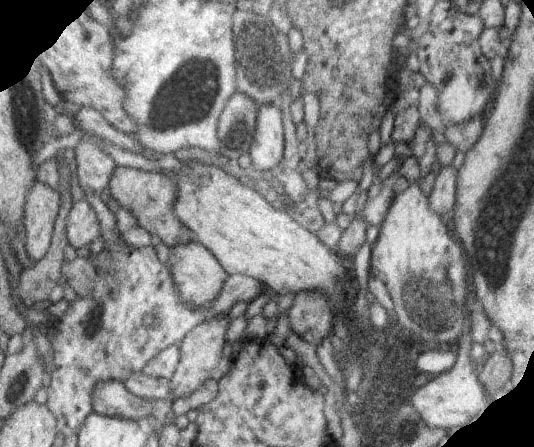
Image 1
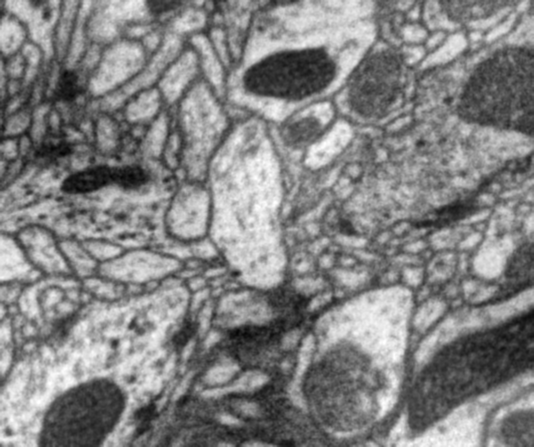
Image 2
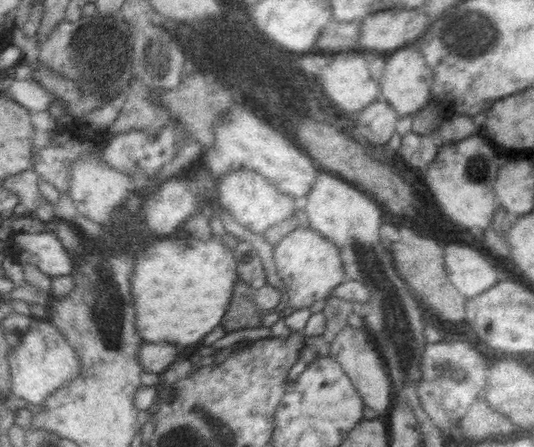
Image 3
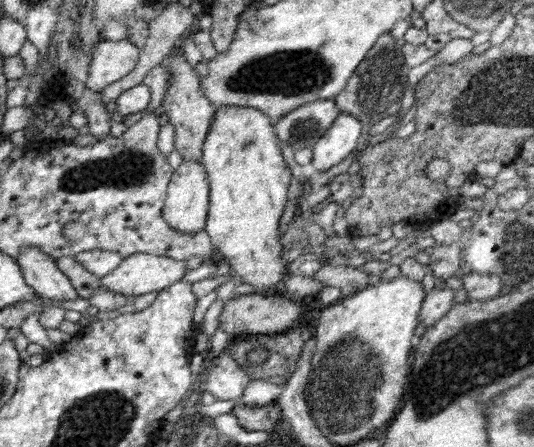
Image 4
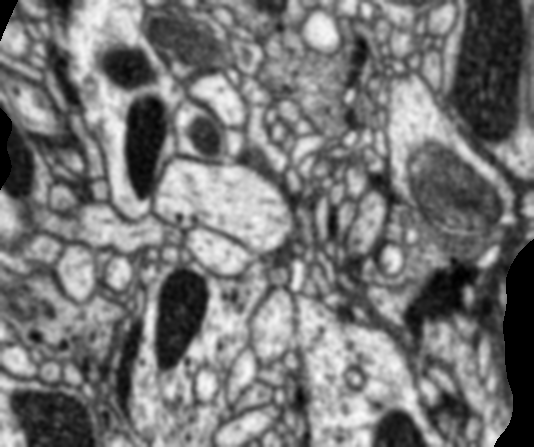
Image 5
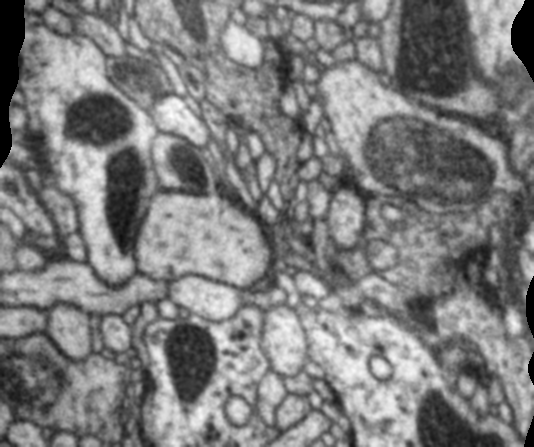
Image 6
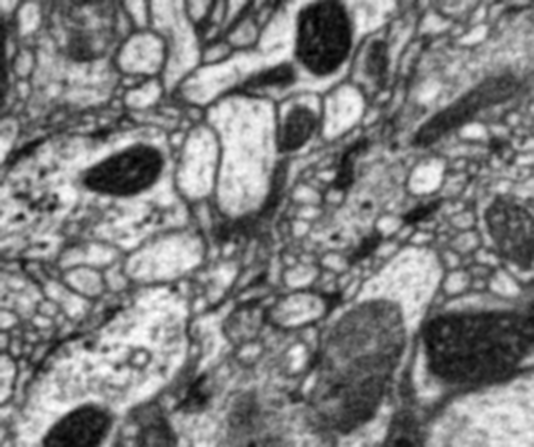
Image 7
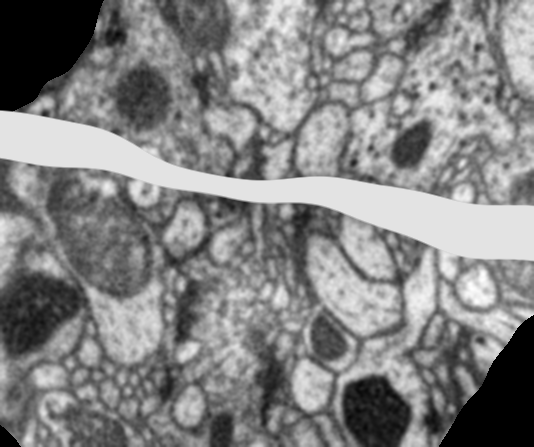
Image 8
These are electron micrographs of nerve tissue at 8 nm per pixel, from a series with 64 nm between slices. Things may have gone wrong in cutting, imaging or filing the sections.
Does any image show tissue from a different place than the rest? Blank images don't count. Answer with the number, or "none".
3

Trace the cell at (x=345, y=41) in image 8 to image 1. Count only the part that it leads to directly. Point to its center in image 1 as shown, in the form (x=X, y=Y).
(x=113, y=398)

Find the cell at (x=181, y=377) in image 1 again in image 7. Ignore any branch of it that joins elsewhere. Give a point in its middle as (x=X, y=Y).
(x=168, y=257)

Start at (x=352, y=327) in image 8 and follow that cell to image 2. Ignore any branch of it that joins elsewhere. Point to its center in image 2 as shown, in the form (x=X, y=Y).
(x=247, y=195)

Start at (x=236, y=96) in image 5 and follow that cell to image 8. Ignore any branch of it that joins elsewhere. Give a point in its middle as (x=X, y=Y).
(x=309, y=386)

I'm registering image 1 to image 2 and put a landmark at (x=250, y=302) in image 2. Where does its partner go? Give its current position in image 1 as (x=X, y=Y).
(x=318, y=298)

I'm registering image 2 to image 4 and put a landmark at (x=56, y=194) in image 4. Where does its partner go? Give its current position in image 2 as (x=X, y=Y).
(x=62, y=192)

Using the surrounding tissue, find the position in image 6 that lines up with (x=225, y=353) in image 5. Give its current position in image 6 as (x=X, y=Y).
(x=249, y=381)

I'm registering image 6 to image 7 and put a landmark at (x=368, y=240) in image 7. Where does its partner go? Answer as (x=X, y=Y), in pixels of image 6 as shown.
(x=298, y=127)

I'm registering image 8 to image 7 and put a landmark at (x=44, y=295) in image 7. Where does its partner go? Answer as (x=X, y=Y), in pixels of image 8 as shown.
(x=374, y=25)

